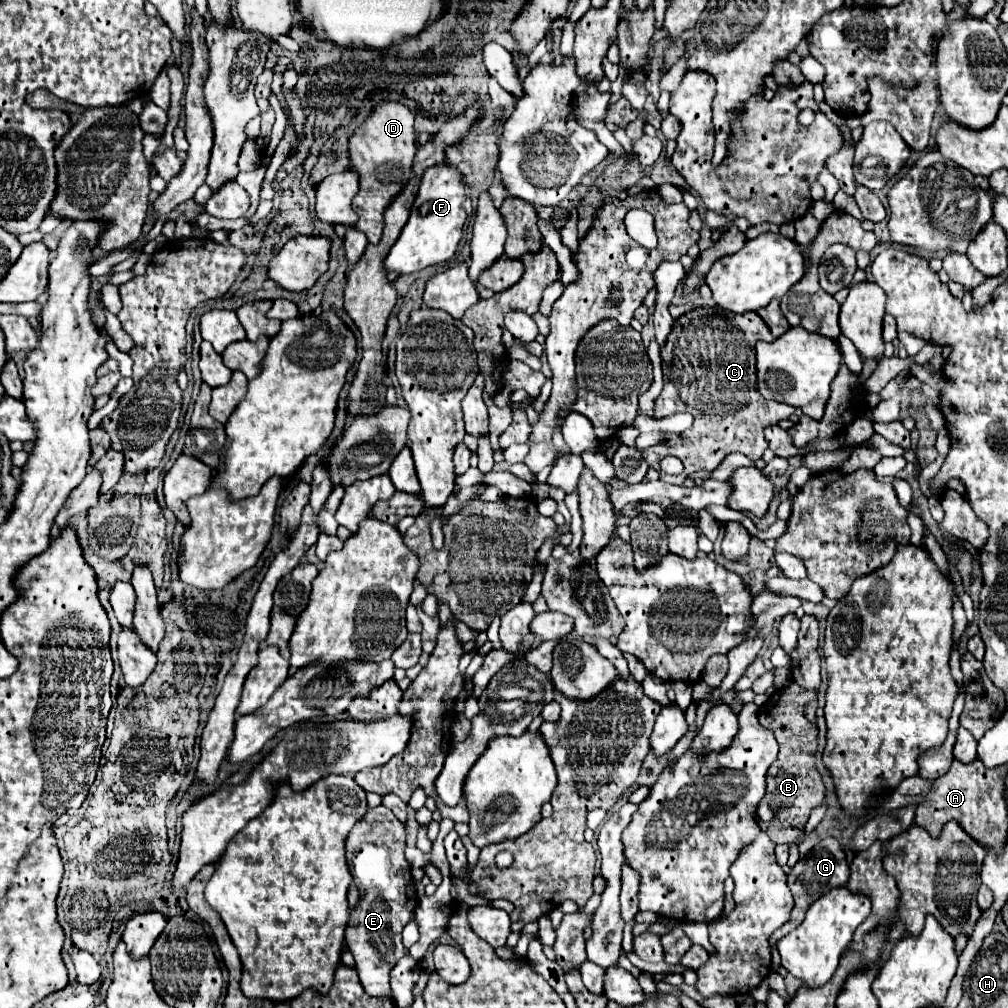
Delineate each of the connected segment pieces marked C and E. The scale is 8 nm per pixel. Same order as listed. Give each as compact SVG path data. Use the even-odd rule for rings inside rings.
M704 305L692 309L676 319L670 339L662 347L662 373L664 389L656 399L656 417L672 413L690 413L694 425L684 433L668 433L666 443L658 443L644 449L646 463L660 473L660 479L668 483L670 475L662 473L660 461L666 455L674 455L682 461L684 477L694 475L700 469L716 469L722 459L734 451L744 453L752 461L758 461L768 449L764 429L788 419L794 407L778 401L766 401L756 389L756 341L772 341L768 325L756 313L736 315L730 311L714 311Z
M384 805L368 809L366 819L352 829L346 841L350 873L360 889L360 901L352 909L350 925L346 927L346 947L356 959L356 973L364 991L372 997L394 999L390 989L390 971L404 955L408 955L408 949L402 945L402 929L412 921L418 897L410 865L404 857L404 847L404 825Z

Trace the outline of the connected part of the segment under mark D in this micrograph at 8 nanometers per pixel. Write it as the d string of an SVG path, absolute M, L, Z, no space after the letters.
M392 101L378 103L362 127L350 137L352 169L360 175L360 191L354 197L358 223L354 225L368 237L368 243L378 243L384 229L384 211L396 195L402 193L412 177L412 161L416 155L416 129L414 115L408 107Z

